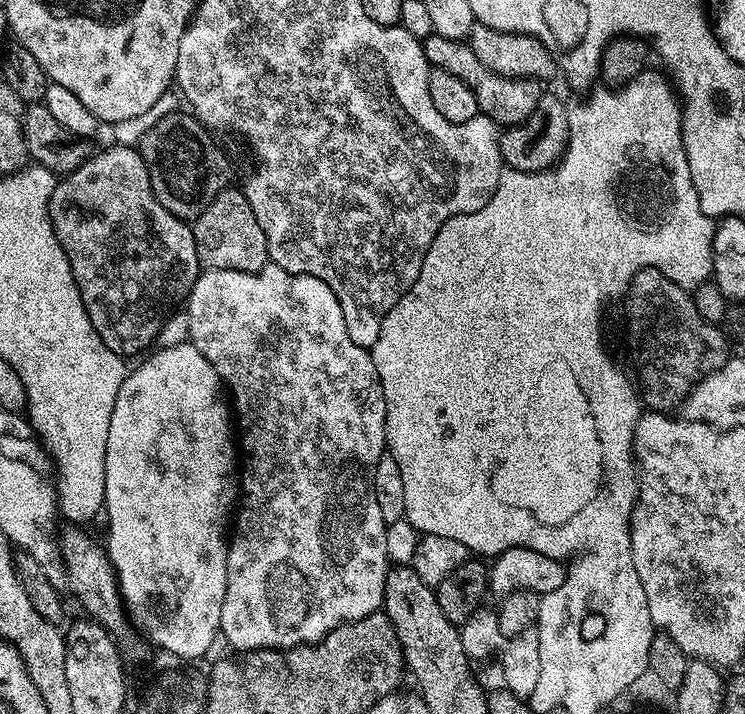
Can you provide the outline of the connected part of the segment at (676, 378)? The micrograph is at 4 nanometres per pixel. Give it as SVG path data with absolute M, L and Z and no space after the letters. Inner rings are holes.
M657 268L638 270L622 297L622 303L624 320L628 323L628 348L632 351L632 364L636 367L634 380L645 409L665 414L671 413L671 408L679 409L688 397L688 392L702 377L718 370L729 360L728 337L724 335L723 327L706 322L706 318L698 314L698 306L694 306L691 291L670 282L670 278L666 278L666 274Z

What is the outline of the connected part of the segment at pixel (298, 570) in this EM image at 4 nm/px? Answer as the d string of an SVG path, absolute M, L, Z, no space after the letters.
M271 262L257 272L209 268L201 271L188 294L186 315L188 340L204 355L206 362L210 362L230 393L234 420L238 425L238 452L242 457L238 468L238 507L234 512L236 533L233 536L231 533L228 546L228 581L219 626L223 639L225 636L236 650L283 650L299 644L314 644L341 622L361 620L363 616L381 611L384 579L388 577L390 561L386 554L386 525L382 510L378 510L378 498L374 498L372 479L380 457L386 452L386 398L378 370L372 361L372 353L362 346L354 346L346 330L346 318L342 318L342 306L338 306L338 298L334 298L334 290L330 290L322 278L287 272Z

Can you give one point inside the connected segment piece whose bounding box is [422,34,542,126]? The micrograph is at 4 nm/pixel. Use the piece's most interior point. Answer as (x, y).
(506, 101)

